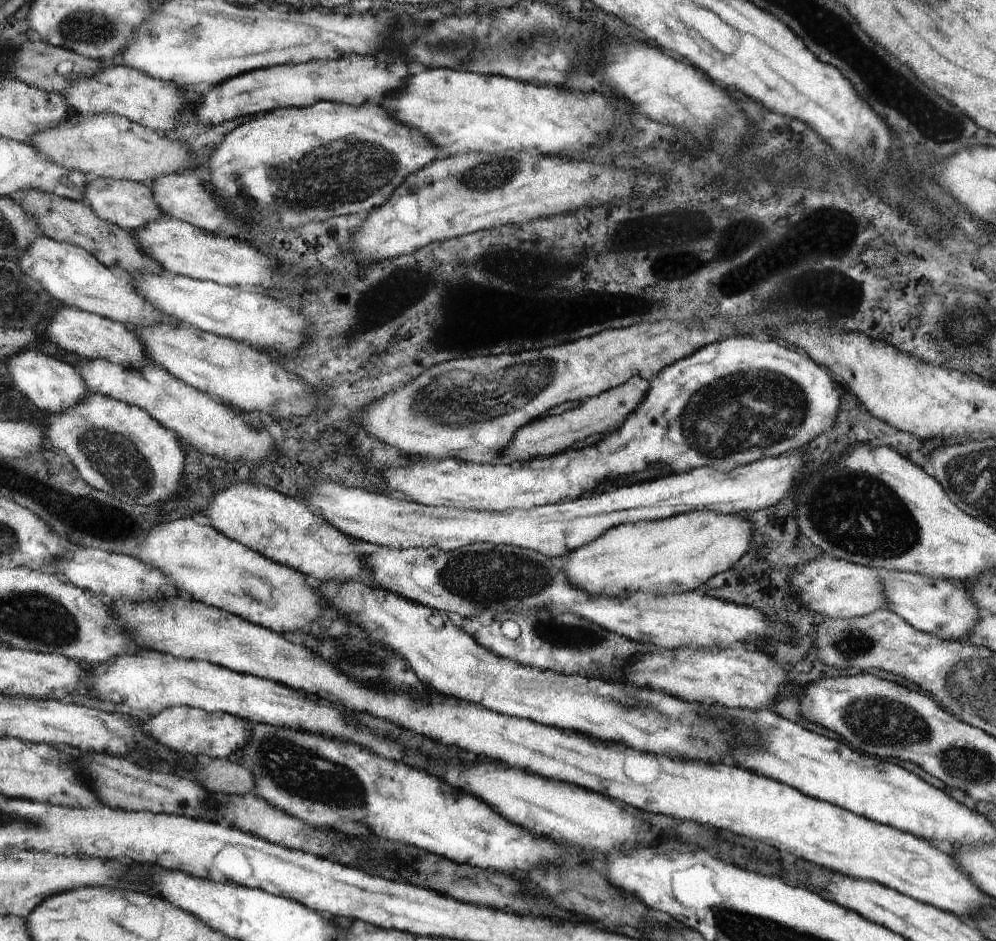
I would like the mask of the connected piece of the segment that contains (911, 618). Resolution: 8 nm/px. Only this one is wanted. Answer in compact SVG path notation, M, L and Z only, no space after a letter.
M876 569L877 573L884 579L884 588L885 588L885 598L888 599L886 602L886 608L891 610L894 614L897 614L900 618L905 619L906 622L910 623L910 626L921 630L922 632L928 634L934 634L935 637L939 639L948 639L948 640L955 640L960 641L962 637L969 637L969 634L972 633L972 630L978 626L978 622L980 622L980 609L976 604L974 604L972 600L972 595L969 594L968 590L962 588L961 584L955 584L952 581L948 581L944 578L936 578L930 577L928 575L921 575L920 573L911 573L906 571L897 571L894 569L886 570L886 569Z

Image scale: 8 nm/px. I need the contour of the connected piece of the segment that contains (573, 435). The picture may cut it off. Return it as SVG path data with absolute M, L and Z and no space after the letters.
M632 377L630 382L626 382L626 386L618 386L614 390L608 390L606 394L588 398L582 406L560 414L556 420L542 418L538 422L532 422L530 426L524 426L513 436L514 442L510 442L510 450L506 450L506 454L502 454L502 462L510 464L514 460L530 460L530 458L538 458L538 456L548 458L562 450L566 451L570 444L586 438L590 434L600 432L606 436L610 430L620 429L626 418L634 414L641 402L648 396L648 382L644 378Z

